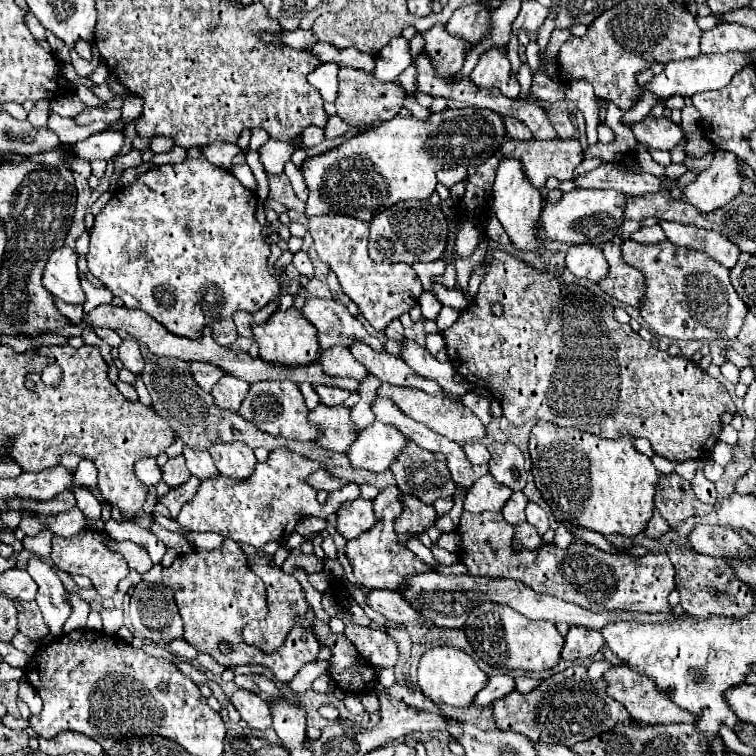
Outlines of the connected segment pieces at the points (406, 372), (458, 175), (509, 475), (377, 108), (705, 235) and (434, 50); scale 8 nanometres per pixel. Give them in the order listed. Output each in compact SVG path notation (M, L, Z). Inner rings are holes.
M354 340L350 344L350 352L380 382L386 382L386 384L392 384L392 386L418 388L418 390L424 390L428 394L442 394L442 392L438 392L438 384L434 384L434 380L428 380L428 378L422 378L420 374L416 374L396 354L390 354L386 350L376 352L362 340Z
M448 168L448 170L438 170L438 182L442 182L446 188L452 188L454 184L462 182L466 178L466 168Z
M492 442L488 446L490 452L490 462L488 462L488 470L494 476L494 480L498 480L500 484L508 486L512 492L524 490L526 486L526 470L524 470L524 456L522 452L506 442Z
M340 68L338 74L338 98L336 108L338 116L350 126L374 126L378 122L392 120L404 102L404 88L394 82L378 82L374 74L366 74L354 68Z
M666 220L660 222L660 226L666 232L668 242L690 250L706 252L712 260L720 262L726 268L732 268L738 260L740 250L734 246L734 242L730 242L718 232L708 232L692 224L678 224L678 222L666 222Z
M432 26L426 32L420 32L424 38L422 54L432 62L432 68L442 80L452 80L460 72L466 58L466 42L456 36L446 36L444 26Z

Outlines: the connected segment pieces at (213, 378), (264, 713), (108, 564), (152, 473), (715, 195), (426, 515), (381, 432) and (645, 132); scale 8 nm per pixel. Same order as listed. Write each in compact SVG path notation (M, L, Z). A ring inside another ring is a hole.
M188 362L190 366L190 374L192 378L196 380L196 384L204 390L204 392L210 392L212 386L218 382L218 378L224 376L224 372L220 368L214 368L210 364L194 364L194 362Z
M236 690L230 696L230 702L240 712L242 720L248 722L250 728L262 731L272 727L271 712L268 704L264 700L258 700L258 696L254 696L252 692Z
M80 530L78 534L70 536L70 538L60 538L60 536L54 536L54 550L52 550L52 560L54 560L54 566L62 572L68 572L68 574L82 574L82 576L88 576L94 584L94 588L98 590L98 594L102 598L108 598L112 596L118 588L118 582L122 578L128 576L128 564L126 560L108 550L104 546L104 538L106 534L104 532L96 532L96 530Z
M144 458L144 460L138 460L136 464L136 476L142 484L146 486L156 486L160 482L160 468L156 464L154 458Z
M716 150L712 166L698 174L698 178L684 186L682 200L698 212L714 212L740 194L742 174L738 158L732 152Z
M406 496L406 508L402 516L396 520L396 532L404 534L422 534L436 522L436 510L434 506L422 504L420 500L414 500L414 496Z
M374 422L362 432L362 436L358 436L346 454L352 468L362 468L378 474L388 470L390 460L398 456L402 444L406 444L406 438L400 436L400 432L388 428L386 424Z
M646 116L644 122L638 122L632 126L632 132L638 142L650 144L652 148L660 148L660 150L672 150L684 138L682 128L676 126L666 116L662 118Z

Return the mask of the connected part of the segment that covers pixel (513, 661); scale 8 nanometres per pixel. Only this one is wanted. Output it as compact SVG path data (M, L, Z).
M484 602L474 608L464 624L466 638L474 648L476 656L494 668L506 670L524 670L524 672L540 672L550 670L560 662L560 650L564 646L564 638L558 628L550 622L534 624L520 616L520 612L510 606Z

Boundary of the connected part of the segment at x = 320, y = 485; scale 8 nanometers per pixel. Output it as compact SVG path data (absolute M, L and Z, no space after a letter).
M316 470L314 474L308 476L308 482L310 482L312 488L316 488L316 490L326 490L326 492L338 490L340 486L346 484L346 482L342 482L342 480L334 478L334 476L330 476L326 470Z

